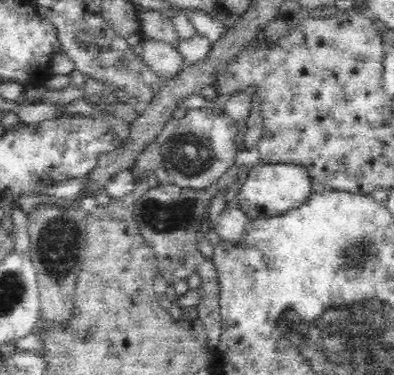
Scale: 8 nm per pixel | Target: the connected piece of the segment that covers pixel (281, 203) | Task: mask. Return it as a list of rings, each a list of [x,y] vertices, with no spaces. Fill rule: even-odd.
[[[258,161],[248,166],[246,177],[240,183],[237,208],[251,219],[273,217],[298,206],[311,193],[311,180],[302,166]]]

